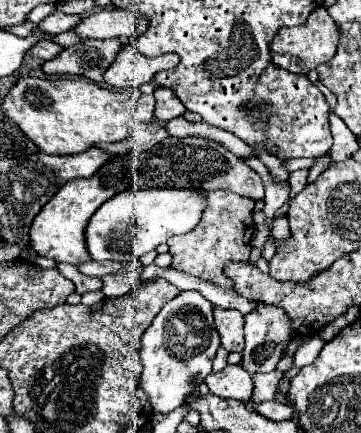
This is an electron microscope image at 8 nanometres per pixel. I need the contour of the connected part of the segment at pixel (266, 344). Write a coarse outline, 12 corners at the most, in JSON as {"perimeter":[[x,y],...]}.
{"perimeter":[[271,304],[245,316],[241,366],[273,372],[293,340],[289,316]]}

